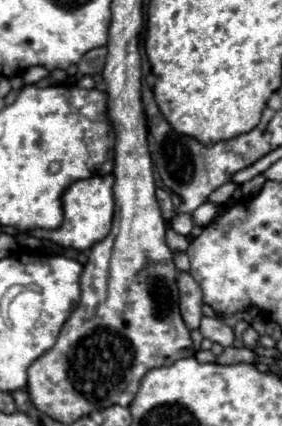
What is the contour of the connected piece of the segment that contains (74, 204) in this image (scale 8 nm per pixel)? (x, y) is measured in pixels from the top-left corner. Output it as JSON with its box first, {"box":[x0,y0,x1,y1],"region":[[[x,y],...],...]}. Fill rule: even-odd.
{"box":[28,176,113,250],"region":[[[91,176],[85,180],[73,182],[65,192],[63,192],[63,214],[65,220],[57,230],[36,229],[28,234],[41,240],[53,240],[55,244],[63,248],[73,248],[73,250],[89,250],[93,244],[103,240],[109,230],[111,230],[111,220],[113,220],[113,176]]]}

